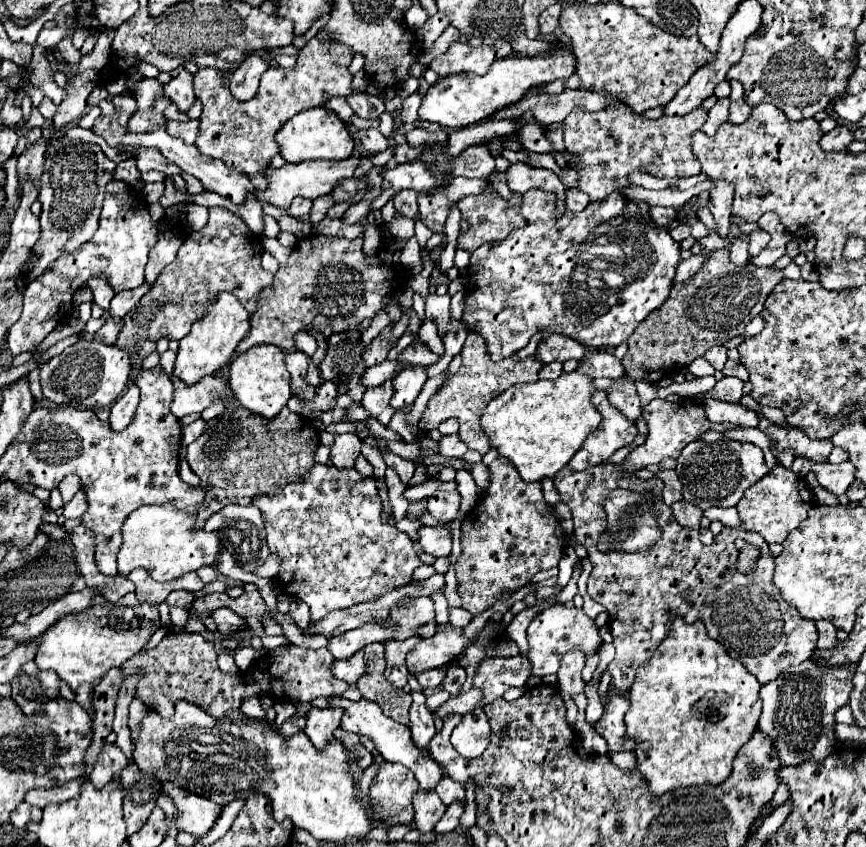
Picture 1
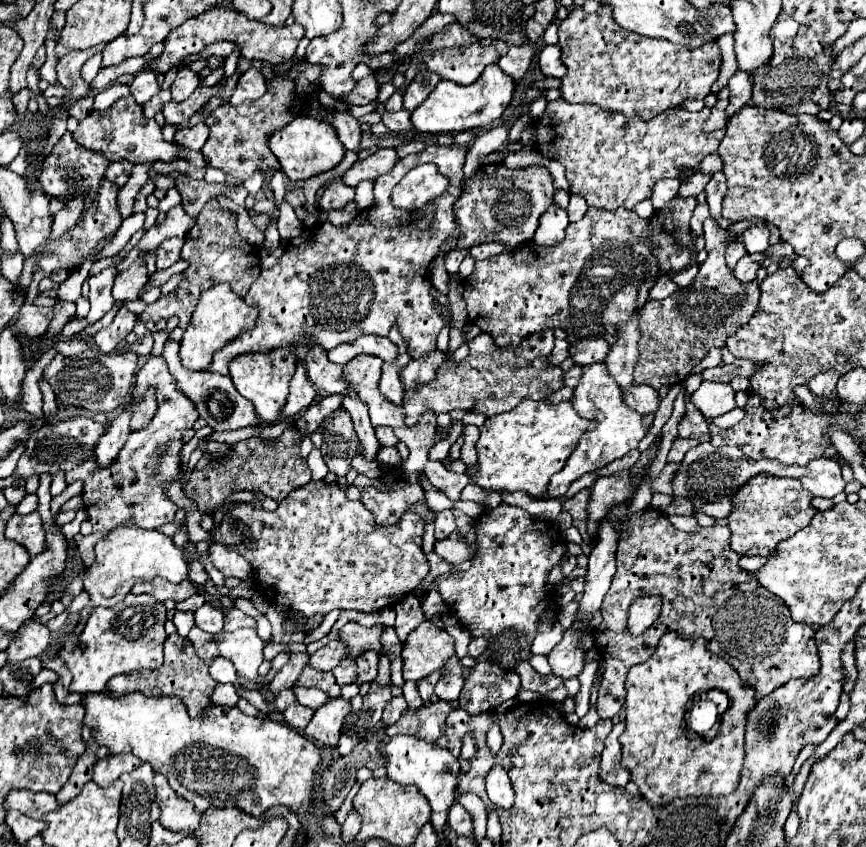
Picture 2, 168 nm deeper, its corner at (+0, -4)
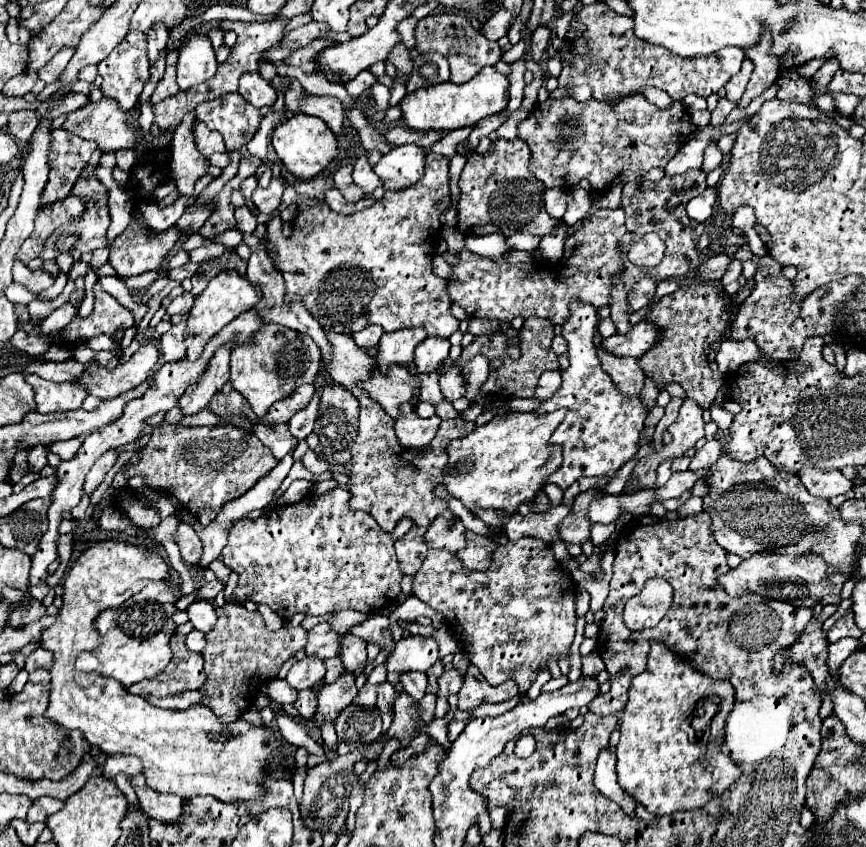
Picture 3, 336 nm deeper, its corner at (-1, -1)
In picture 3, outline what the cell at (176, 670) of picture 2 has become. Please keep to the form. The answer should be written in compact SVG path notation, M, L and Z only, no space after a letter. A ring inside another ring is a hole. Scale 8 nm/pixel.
M177 635L171 639L171 649L173 649L171 663L157 677L131 685L129 691L133 695L167 697L167 695L187 691L187 689L203 687L203 683L205 683L203 655L189 651L185 647L185 641Z

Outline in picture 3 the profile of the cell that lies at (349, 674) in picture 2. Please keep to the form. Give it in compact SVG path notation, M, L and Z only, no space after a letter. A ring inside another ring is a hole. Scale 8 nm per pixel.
M339 655L325 659L325 667L327 667L327 675L325 675L325 683L335 683L337 677L341 677L343 673L343 661Z

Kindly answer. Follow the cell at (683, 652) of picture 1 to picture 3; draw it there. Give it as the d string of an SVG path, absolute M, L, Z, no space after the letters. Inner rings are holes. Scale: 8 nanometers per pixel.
M651 641L647 669L633 679L629 701L621 713L619 745L617 745L617 775L625 793L643 805L653 815L669 815L705 805L715 795L721 795L741 777L737 763L725 755L725 719L733 707L733 685L729 681L709 679L695 671L687 661L677 657L663 643ZM703 699L719 701L719 711L711 719L707 739L689 739L683 723L691 721L695 705Z

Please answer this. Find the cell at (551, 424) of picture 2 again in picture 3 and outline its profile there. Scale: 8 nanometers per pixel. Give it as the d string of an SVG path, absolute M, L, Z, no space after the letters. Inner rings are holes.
M565 409L537 415L537 413L509 413L497 415L483 427L477 427L463 439L449 443L449 465L441 481L443 489L459 499L465 509L475 515L475 507L495 509L513 515L519 503L531 501L541 491L543 479L555 473L561 465L561 449L549 445L549 437L563 421Z

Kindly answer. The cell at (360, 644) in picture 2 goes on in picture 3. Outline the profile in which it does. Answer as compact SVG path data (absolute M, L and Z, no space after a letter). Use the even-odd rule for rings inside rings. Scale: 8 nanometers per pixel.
M329 623L315 625L313 629L307 631L305 653L323 659L339 655L339 635L329 627Z

